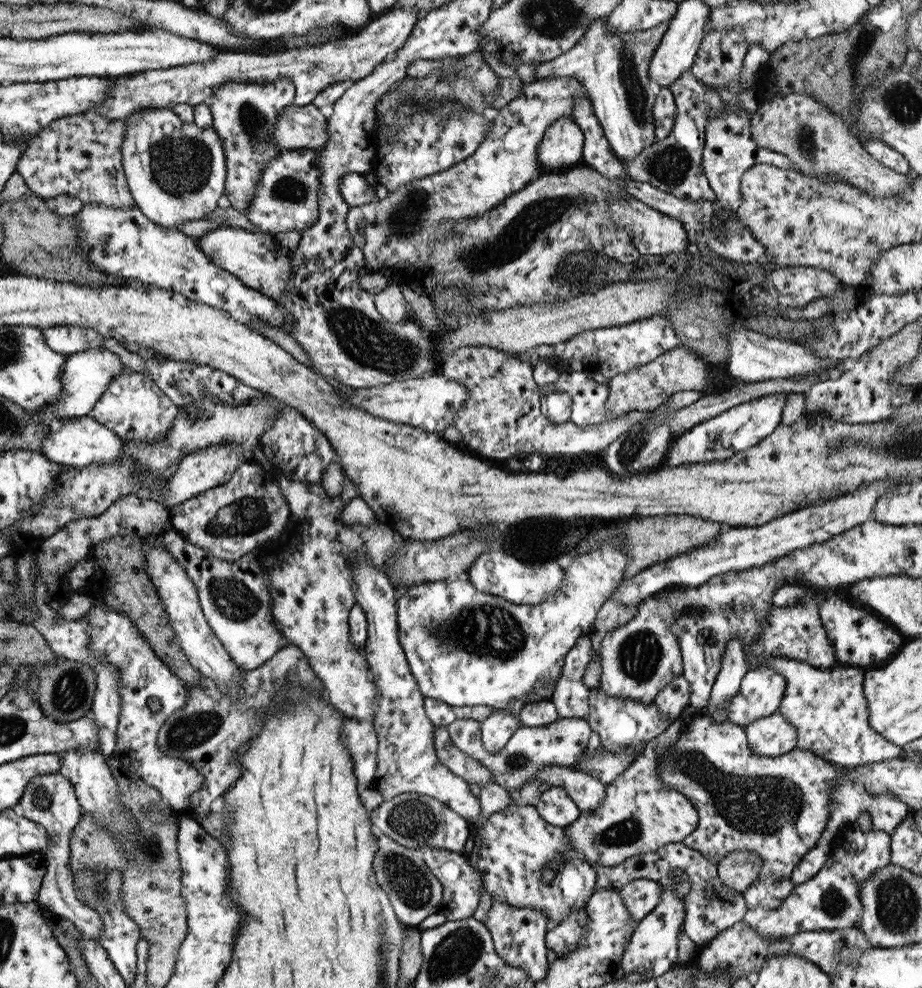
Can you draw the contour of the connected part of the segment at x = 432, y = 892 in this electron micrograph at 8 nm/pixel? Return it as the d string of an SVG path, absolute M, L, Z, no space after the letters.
M376 832L378 851L380 851L376 852L372 864L376 879L381 889L385 891L386 897L390 899L394 913L400 922L406 926L418 927L424 919L439 911L443 896L442 884L426 867L420 850L404 848L383 833Z

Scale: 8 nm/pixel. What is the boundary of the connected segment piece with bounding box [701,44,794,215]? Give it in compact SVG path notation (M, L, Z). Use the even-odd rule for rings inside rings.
M749 44L739 72L739 79L728 83L725 90L721 91L725 109L722 112L707 114L704 150L701 156L702 167L704 167L702 173L706 176L717 201L723 206L723 211L730 212L730 215L742 204L740 185L746 170L758 164L770 164L783 170L794 169L790 157L758 146L758 143L751 137L752 114L737 106L736 96L747 86L747 82L756 82L755 73L765 68L769 58L769 52L762 45Z

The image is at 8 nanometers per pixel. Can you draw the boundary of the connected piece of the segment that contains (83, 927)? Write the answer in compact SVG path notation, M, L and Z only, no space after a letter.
M60 772L37 776L26 786L22 798L18 801L18 806L22 808L24 818L43 826L46 829L46 834L50 836L50 845L45 850L48 872L46 872L46 876L42 880L42 888L38 893L36 903L43 906L44 910L54 912L70 920L85 938L100 941L103 935L104 922L102 922L102 918L98 916L96 910L88 908L80 902L74 884L74 873L70 869L70 856L72 856L72 850L70 849L71 834L83 817L74 786Z

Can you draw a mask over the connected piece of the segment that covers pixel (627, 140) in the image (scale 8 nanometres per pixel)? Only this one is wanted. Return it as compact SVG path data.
M607 18L592 22L580 41L545 65L540 63L535 75L537 80L545 76L577 78L586 89L613 153L622 164L627 165L643 148L656 141L652 106L660 88L649 77L649 64L655 46L668 30L672 19L637 33L608 33L604 30L606 22Z

